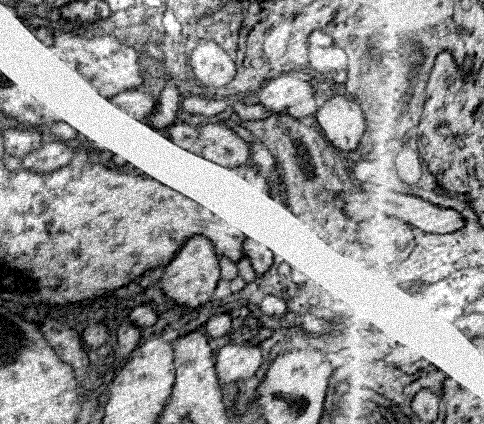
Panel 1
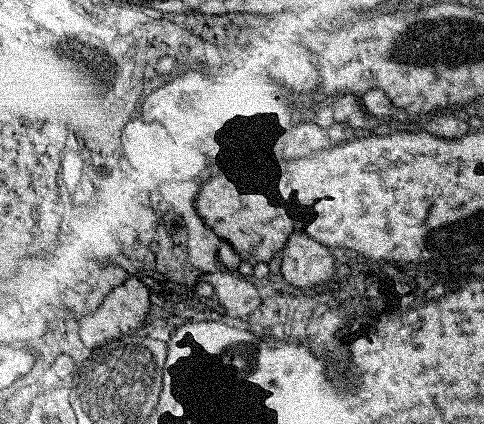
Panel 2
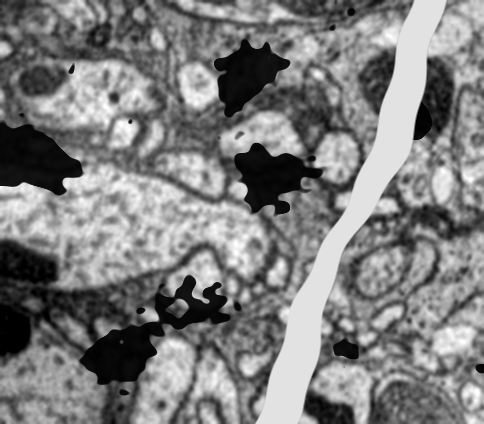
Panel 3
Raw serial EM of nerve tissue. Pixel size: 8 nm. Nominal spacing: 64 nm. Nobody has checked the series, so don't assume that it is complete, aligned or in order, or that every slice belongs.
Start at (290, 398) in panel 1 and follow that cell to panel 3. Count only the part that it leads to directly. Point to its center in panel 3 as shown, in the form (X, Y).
(332, 415)

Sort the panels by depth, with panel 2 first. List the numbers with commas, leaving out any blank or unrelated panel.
2, 3, 1

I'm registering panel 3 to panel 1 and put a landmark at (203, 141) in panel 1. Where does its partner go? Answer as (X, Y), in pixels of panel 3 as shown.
(189, 168)

